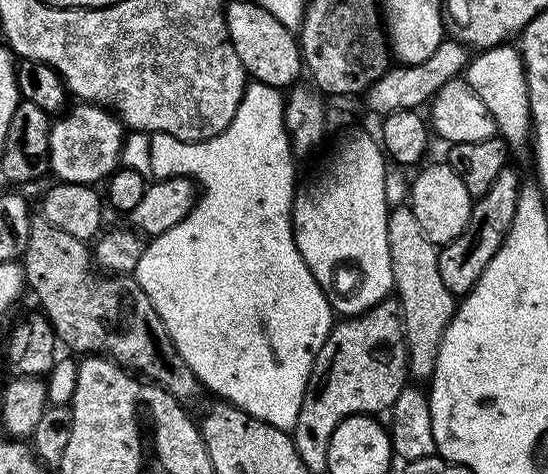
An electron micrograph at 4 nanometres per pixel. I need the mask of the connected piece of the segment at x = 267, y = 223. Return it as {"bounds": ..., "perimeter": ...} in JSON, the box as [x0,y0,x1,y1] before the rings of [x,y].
{"bounds":[134,94,334,430],"perimeter":[[[245,94],[242,98],[242,102],[238,106],[238,110],[234,114],[234,118],[230,122],[230,126],[226,126],[226,130],[222,130],[214,138],[209,140],[190,140],[182,141],[178,138],[174,138],[170,134],[162,134],[161,132],[151,133],[150,139],[152,140],[148,144],[148,164],[152,167],[152,176],[165,180],[171,176],[186,176],[189,180],[195,182],[198,185],[198,199],[196,205],[190,210],[190,214],[186,218],[182,218],[182,222],[178,222],[178,226],[174,226],[170,230],[166,230],[160,236],[151,237],[147,241],[144,252],[140,255],[140,261],[136,267],[134,278],[140,283],[140,288],[150,298],[150,302],[154,306],[154,310],[158,310],[158,314],[162,318],[162,322],[166,326],[166,330],[170,334],[170,338],[174,342],[176,352],[186,362],[186,366],[190,366],[190,370],[194,370],[194,374],[200,380],[201,385],[205,389],[208,388],[212,392],[217,392],[221,401],[233,404],[236,408],[241,408],[244,412],[248,412],[254,418],[258,418],[262,422],[266,422],[270,426],[275,428],[283,428],[290,430],[298,422],[298,414],[302,410],[302,402],[304,401],[304,395],[306,394],[306,386],[308,385],[308,379],[312,373],[312,368],[316,365],[316,356],[322,350],[322,346],[326,342],[326,338],[332,333],[334,327],[334,313],[332,308],[329,306],[328,296],[325,295],[321,287],[318,286],[317,279],[310,273],[310,270],[306,266],[305,260],[302,258],[302,254],[298,250],[298,246],[294,242],[294,234],[292,233],[292,197],[296,195],[298,191],[298,183],[296,184],[296,163],[298,163],[297,157],[292,151],[292,145],[287,142],[281,142],[281,144],[272,144],[272,132],[268,128],[264,128],[264,116],[260,112],[252,112],[252,96]]]}

